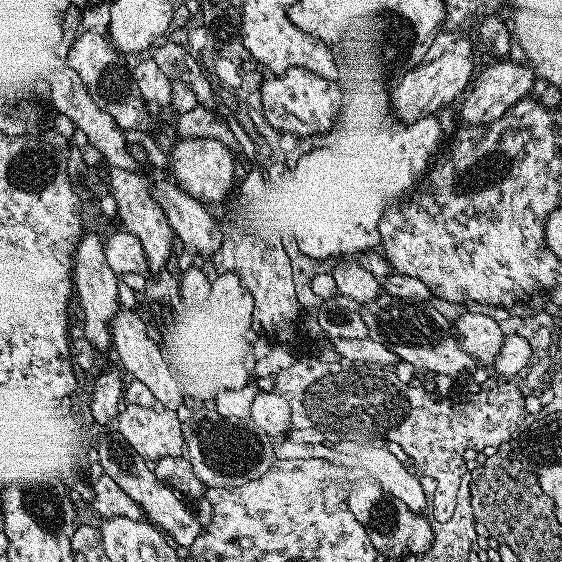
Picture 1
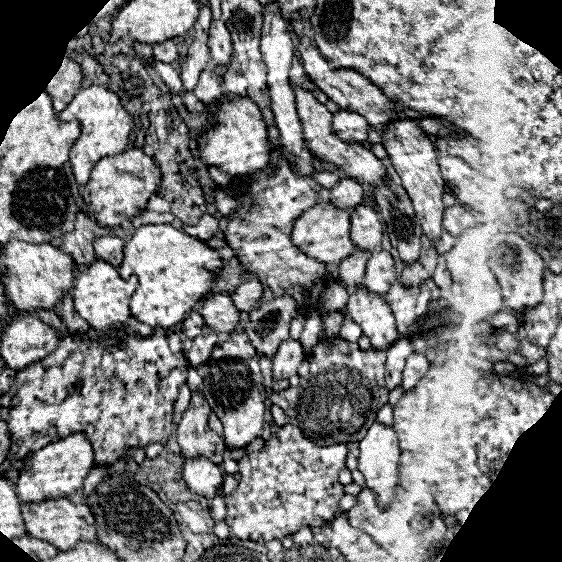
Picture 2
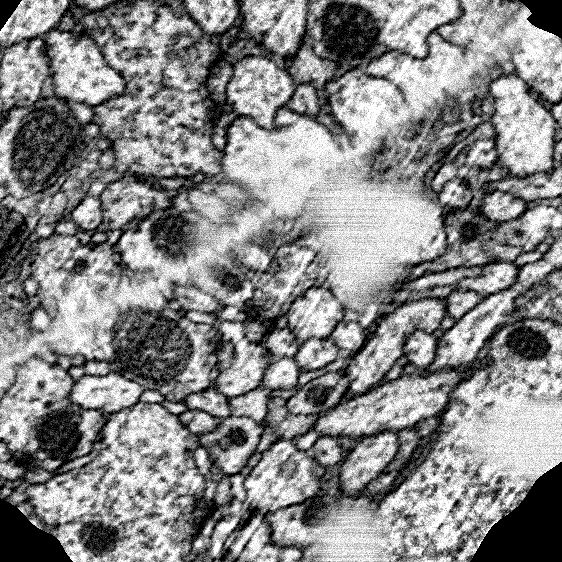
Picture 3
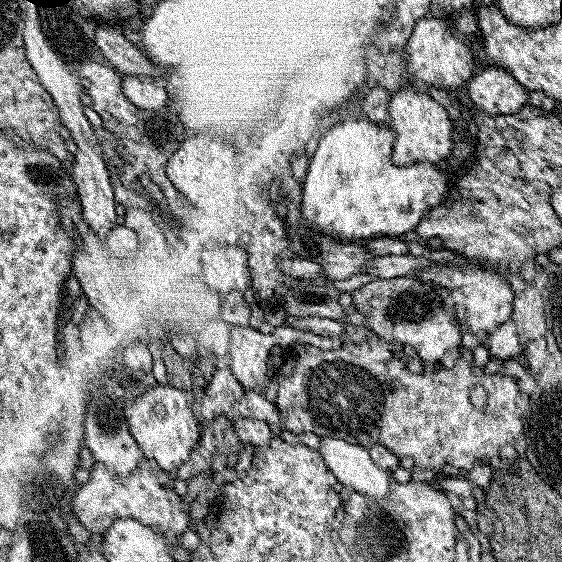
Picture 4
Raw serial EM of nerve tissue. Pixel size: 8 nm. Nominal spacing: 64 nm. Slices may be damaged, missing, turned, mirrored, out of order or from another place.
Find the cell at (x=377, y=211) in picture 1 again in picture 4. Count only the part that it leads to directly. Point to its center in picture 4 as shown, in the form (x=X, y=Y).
(x=350, y=186)

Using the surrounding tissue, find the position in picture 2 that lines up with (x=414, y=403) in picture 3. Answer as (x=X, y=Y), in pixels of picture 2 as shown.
(x=404, y=132)

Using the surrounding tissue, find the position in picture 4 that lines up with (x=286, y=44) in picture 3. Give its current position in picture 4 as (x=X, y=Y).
(x=413, y=70)

